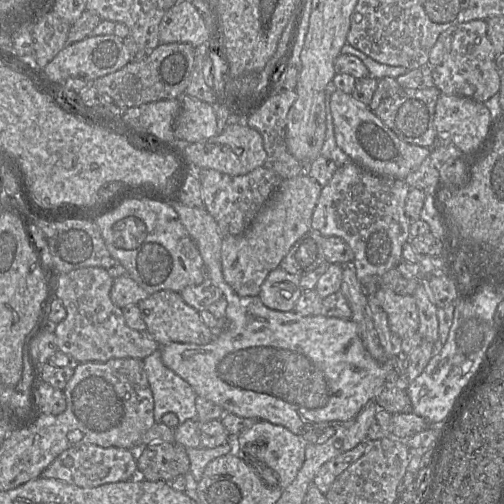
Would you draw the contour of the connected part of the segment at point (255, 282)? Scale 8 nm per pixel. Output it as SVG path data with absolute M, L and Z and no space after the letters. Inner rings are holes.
M307 173L284 179L241 234L223 236L221 267L224 280L241 297L258 296L267 275L294 243L311 230L311 220L322 186Z

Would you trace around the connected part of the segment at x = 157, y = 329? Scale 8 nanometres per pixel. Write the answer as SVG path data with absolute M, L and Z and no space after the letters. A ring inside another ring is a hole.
M160 290L150 294L139 302L141 317L146 324L147 333L160 345L170 343L192 343L206 345L212 341L211 330L202 321L200 312L186 304L180 293L171 290Z

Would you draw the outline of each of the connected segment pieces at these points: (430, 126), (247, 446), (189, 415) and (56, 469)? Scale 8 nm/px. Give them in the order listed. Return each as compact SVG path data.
M436 86L424 89L400 87L394 95L383 100L374 113L400 140L420 147L432 148L437 138L434 114L440 94Z
M258 420L252 427L241 432L234 439L235 452L246 461L246 455L251 459L266 464L278 475L278 485L284 489L290 485L305 460L305 450L309 443L302 436L294 434L282 425L276 425L266 420Z
M161 349L142 360L154 399L154 419L161 422L166 413L174 413L184 423L196 419L196 393L189 383L166 367Z
M80 445L69 448L57 456L41 476L62 480L82 488L97 487L107 483L130 480L138 475L137 450L97 445Z

